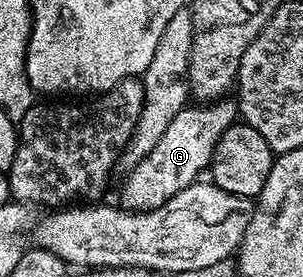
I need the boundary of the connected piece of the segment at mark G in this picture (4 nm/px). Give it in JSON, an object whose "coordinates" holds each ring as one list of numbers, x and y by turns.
{"coordinates":[[224,97,206,105,188,105,173,117,173,125,165,129,161,141,149,149,149,153,135,167,130,168,123,183,122,206,129,211,152,211,169,197,181,193,189,184,196,182,199,175,211,166,211,158,217,149,217,141,237,122,237,103,234,98]]}

